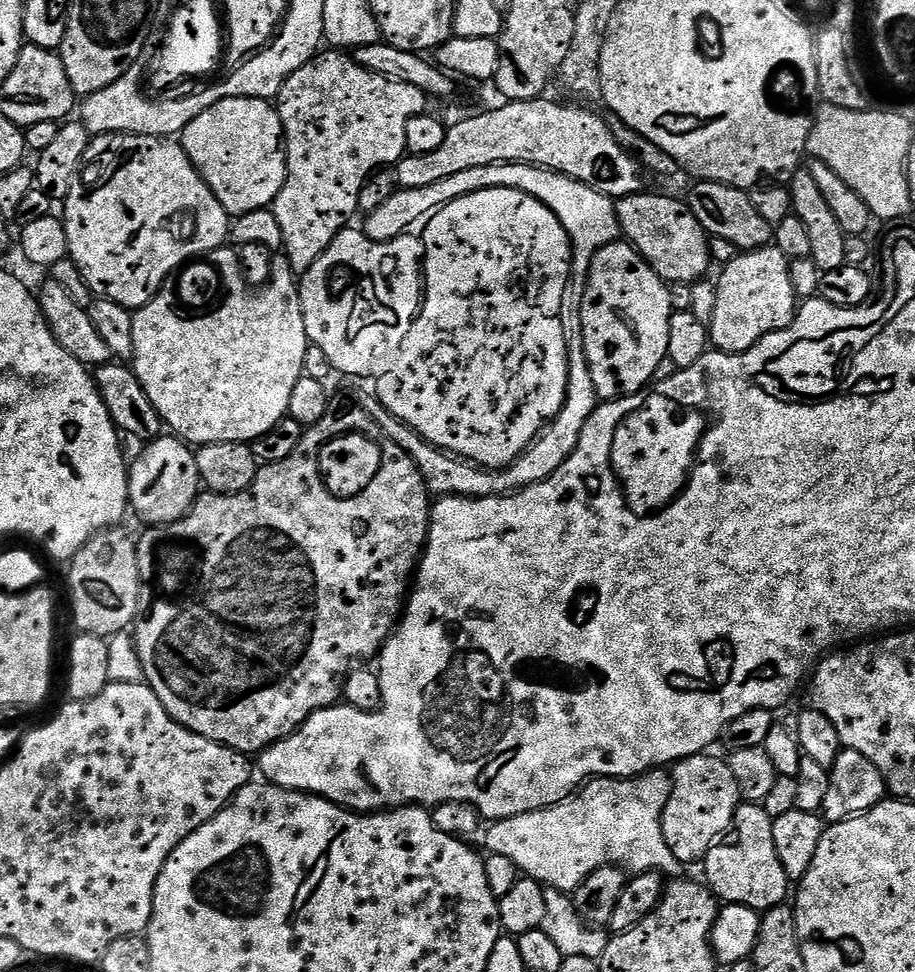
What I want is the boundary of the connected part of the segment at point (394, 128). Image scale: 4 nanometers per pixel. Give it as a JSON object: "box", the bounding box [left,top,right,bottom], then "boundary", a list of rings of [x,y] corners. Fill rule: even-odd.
{"box":[270,50,430,274],"boundary":[[[321,50],[317,52],[313,60],[306,62],[306,66],[302,66],[302,70],[294,70],[294,74],[290,74],[290,78],[286,78],[279,96],[274,101],[274,107],[284,127],[284,150],[288,157],[288,173],[278,198],[270,205],[270,211],[274,214],[274,218],[278,218],[278,226],[282,226],[282,238],[284,239],[282,252],[283,255],[288,257],[293,272],[302,274],[310,266],[314,266],[314,262],[318,262],[318,258],[326,250],[326,246],[330,246],[330,242],[334,242],[337,234],[353,223],[352,215],[357,215],[358,198],[362,186],[373,172],[383,169],[385,166],[395,166],[405,156],[408,152],[406,126],[410,122],[410,118],[425,115],[427,108],[424,107],[427,104],[430,104],[429,97],[425,96],[422,90],[418,90],[418,86],[410,86],[386,78],[382,74],[374,74],[361,66],[351,55],[340,50]]]}

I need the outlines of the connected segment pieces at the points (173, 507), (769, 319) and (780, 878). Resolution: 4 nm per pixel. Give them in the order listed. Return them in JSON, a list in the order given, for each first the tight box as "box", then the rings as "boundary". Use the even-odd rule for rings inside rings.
[{"box":[128,434,202,526],"boundary":[[[172,434],[161,435],[159,440],[145,443],[136,461],[131,461],[128,473],[128,499],[130,508],[137,512],[148,526],[172,524],[191,510],[202,485],[196,453],[185,441]]]},{"box":[710,246,798,354],"boundary":[[[774,246],[741,251],[734,262],[723,265],[720,280],[715,281],[718,303],[714,305],[714,318],[710,325],[710,344],[715,351],[735,354],[750,350],[766,334],[782,330],[792,324],[798,307],[798,297],[790,282],[790,261]]]},{"box":[703,803,790,914],"boundary":[[[741,803],[732,819],[730,835],[723,842],[713,844],[704,855],[703,879],[717,901],[750,906],[763,914],[789,899],[790,881],[786,870],[782,870],[782,862],[778,862],[778,850],[774,850],[773,819],[759,803]]]}]

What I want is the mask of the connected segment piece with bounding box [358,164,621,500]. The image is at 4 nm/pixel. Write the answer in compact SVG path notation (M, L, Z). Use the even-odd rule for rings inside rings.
M533 164L478 166L474 170L462 170L462 174L454 174L454 178L442 178L442 182L434 182L434 186L426 186L422 190L400 188L393 196L386 198L386 202L382 202L382 206L378 206L378 210L367 213L367 216L364 218L365 222L364 224L362 223L362 231L364 235L374 242L384 242L388 240L388 236L396 236L396 232L402 231L404 224L412 224L412 220L416 220L416 216L420 216L420 212L428 212L428 208L436 208L436 204L444 204L444 200L462 198L463 195L471 194L478 190L486 190L487 187L513 187L514 190L525 191L527 195L533 196L538 202L544 203L557 216L558 222L562 222L569 242L572 244L570 291L562 296L561 310L562 333L564 333L568 341L568 389L566 390L566 398L564 399L562 410L552 419L552 423L532 441L532 444L514 463L509 464L506 468L497 469L482 468L479 464L471 463L459 456L453 456L445 452L443 448L435 448L427 440L420 437L413 428L396 418L371 391L362 393L358 397L360 408L366 410L366 414L370 414L370 418L374 418L374 422L378 422L381 433L387 439L393 440L398 446L402 446L402 450L406 450L406 454L410 454L410 458L416 463L418 470L422 474L424 484L428 487L429 493L436 498L442 496L473 496L477 500L487 496L506 496L513 492L519 492L521 488L529 488L546 478L550 478L550 474L554 474L554 470L558 470L558 466L562 466L562 462L566 462L566 458L570 458L570 454L574 454L574 450L578 446L578 438L582 434L586 422L592 417L594 410L598 407L598 397L594 390L594 378L590 378L590 366L586 358L586 350L584 349L580 307L584 301L584 287L588 281L588 271L592 265L594 254L598 254L598 250L602 250L608 244L617 243L618 237L621 235L620 220L616 217L616 204L611 196L598 194L598 190L594 190L574 178L563 176L560 172L552 172L548 168L536 168Z

